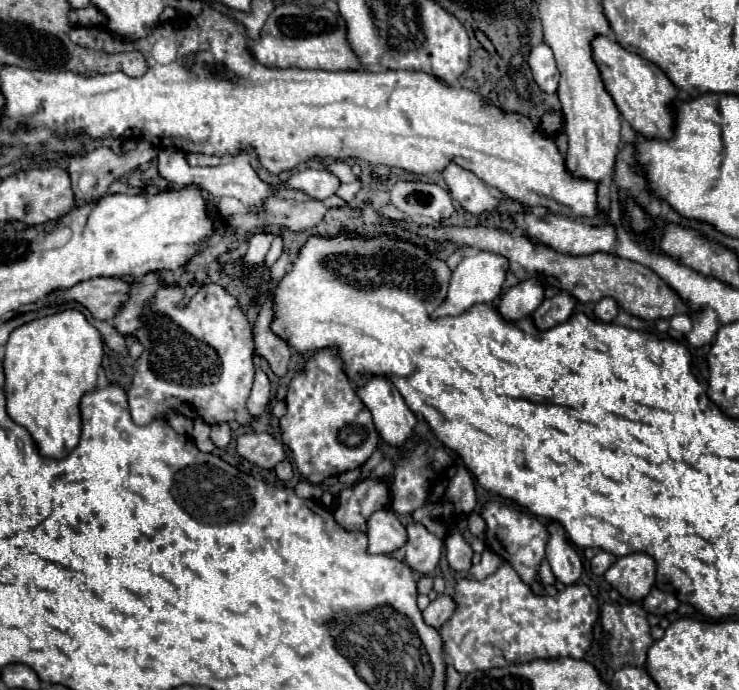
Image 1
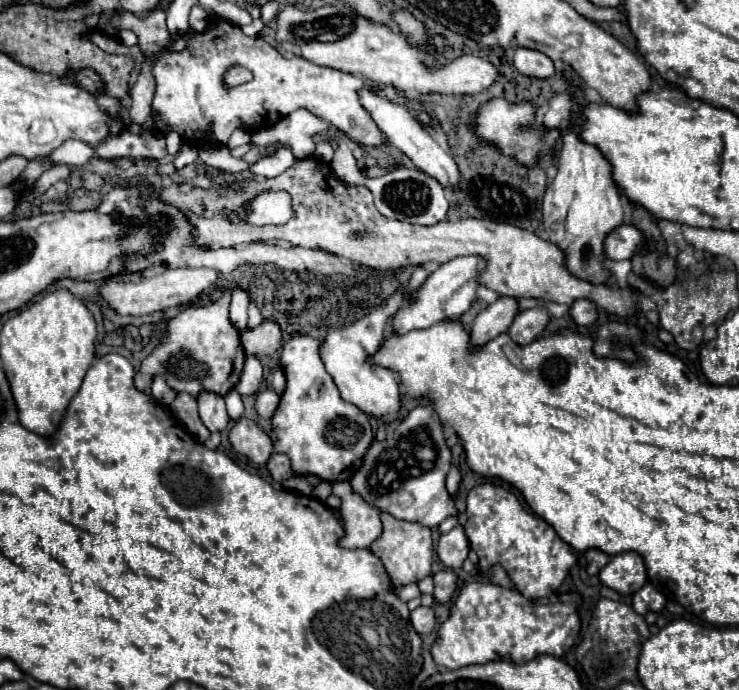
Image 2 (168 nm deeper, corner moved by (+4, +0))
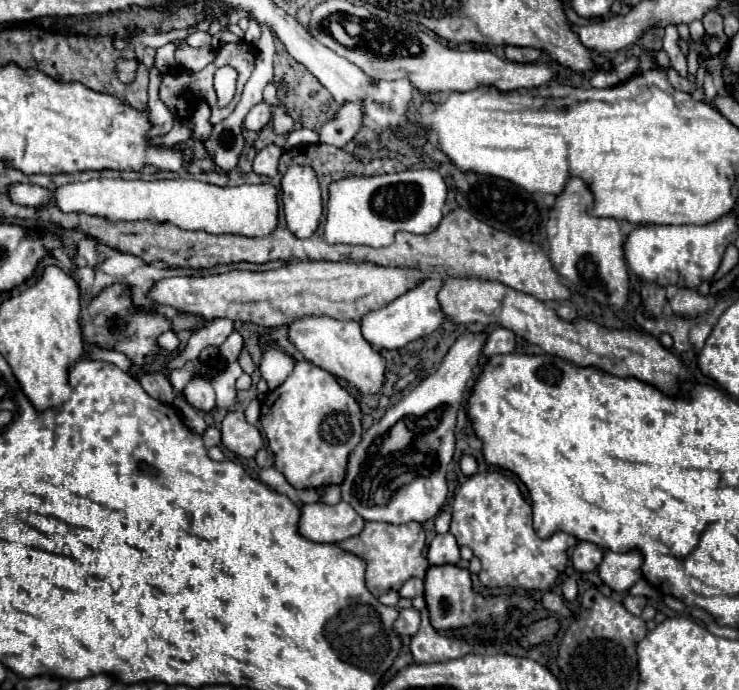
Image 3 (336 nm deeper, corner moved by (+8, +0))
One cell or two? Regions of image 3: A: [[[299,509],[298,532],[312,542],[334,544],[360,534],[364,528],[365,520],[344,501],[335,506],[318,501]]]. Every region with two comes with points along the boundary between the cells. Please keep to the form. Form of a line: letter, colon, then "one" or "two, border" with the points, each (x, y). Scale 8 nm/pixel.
A: one

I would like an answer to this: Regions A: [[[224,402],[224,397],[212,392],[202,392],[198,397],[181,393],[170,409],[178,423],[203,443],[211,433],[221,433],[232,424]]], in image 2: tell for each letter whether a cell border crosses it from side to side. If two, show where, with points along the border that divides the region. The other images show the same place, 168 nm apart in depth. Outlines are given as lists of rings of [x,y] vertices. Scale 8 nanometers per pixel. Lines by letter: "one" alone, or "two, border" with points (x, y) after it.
A: two, border (197, 397), (196, 404), (199, 419), (211, 432)

